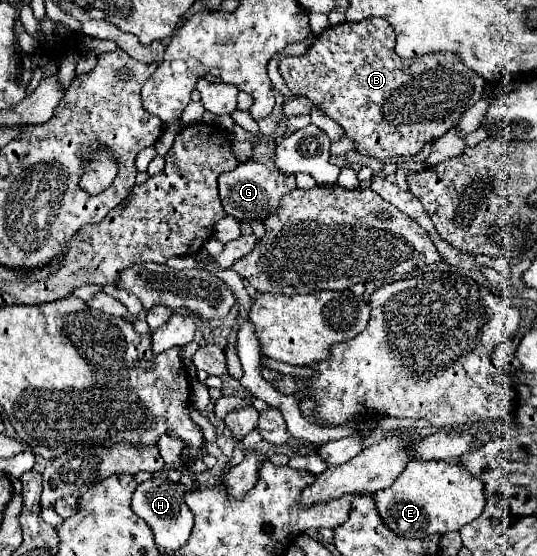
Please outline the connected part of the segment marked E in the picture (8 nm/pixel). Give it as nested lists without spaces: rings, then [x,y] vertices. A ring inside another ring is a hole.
[[[409,461],[407,469],[393,481],[389,489],[375,493],[377,509],[385,525],[403,537],[427,537],[431,533],[459,531],[485,509],[485,485],[465,473],[461,463],[447,461]]]

